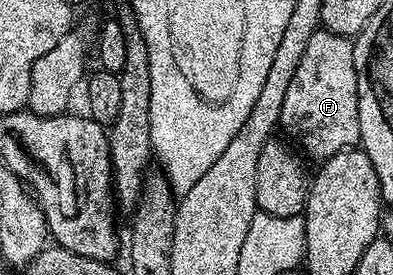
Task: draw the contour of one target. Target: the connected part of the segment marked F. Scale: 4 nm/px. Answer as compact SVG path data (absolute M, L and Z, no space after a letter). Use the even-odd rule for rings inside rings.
M320 27L310 36L306 49L302 51L302 59L298 63L298 71L294 71L294 79L290 79L290 87L286 91L286 99L282 102L282 115L279 128L285 129L316 163L323 163L342 151L353 148L360 139L358 123L358 79L354 67L353 42L347 37L332 33Z

